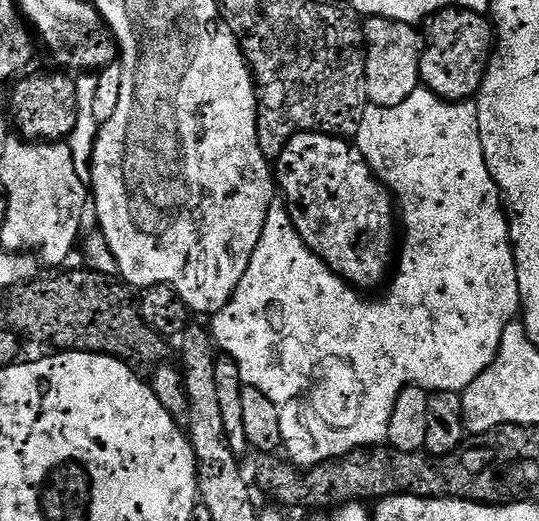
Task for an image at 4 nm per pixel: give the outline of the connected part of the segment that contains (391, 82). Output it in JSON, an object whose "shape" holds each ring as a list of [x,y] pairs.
{"shape":[[[372,19],[371,29],[365,32],[365,59],[367,62],[367,99],[376,108],[393,109],[401,106],[421,86],[419,61],[421,40],[410,27],[385,20]]]}

